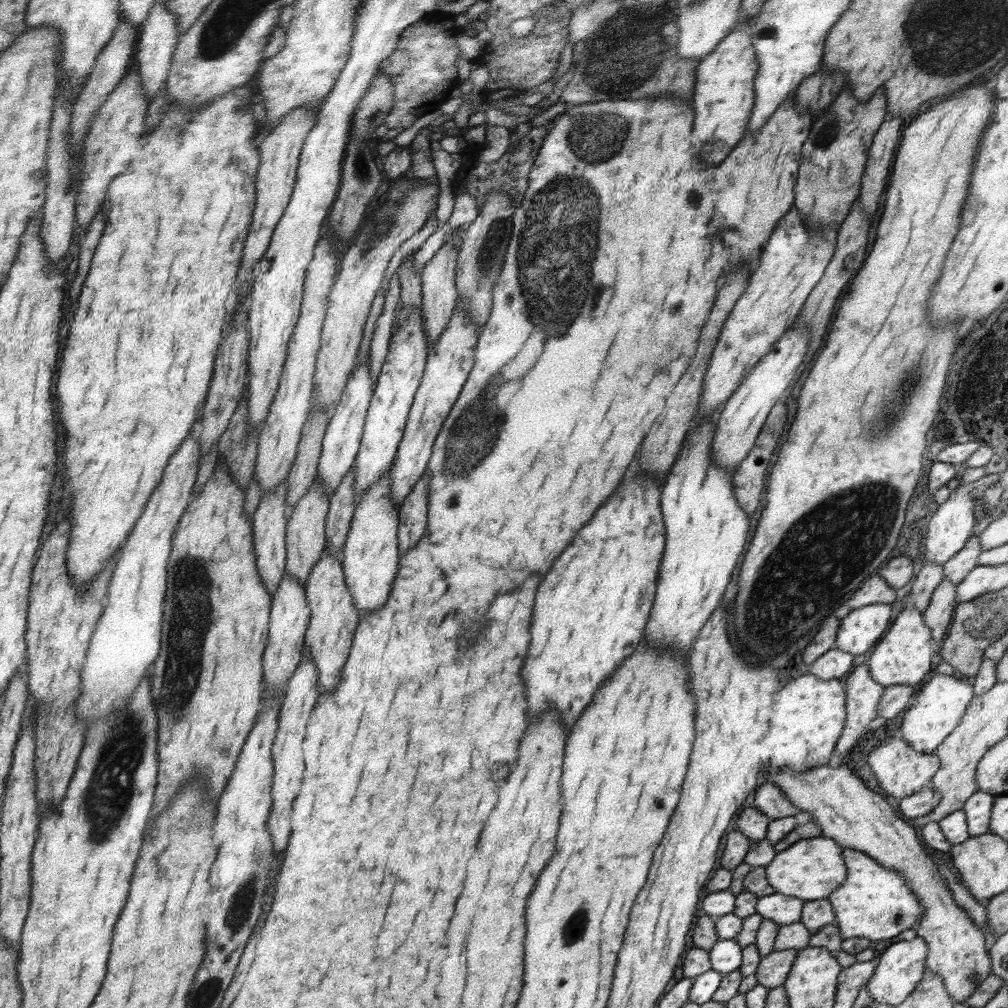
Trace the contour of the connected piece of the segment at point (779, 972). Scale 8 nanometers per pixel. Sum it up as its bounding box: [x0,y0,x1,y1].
[755,950,798,989]

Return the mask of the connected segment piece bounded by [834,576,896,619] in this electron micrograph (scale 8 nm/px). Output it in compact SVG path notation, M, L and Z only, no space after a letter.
M880 576L868 578L854 594L850 600L846 600L834 614L839 619L843 619L852 608L862 608L869 604L892 604L896 600L894 588Z

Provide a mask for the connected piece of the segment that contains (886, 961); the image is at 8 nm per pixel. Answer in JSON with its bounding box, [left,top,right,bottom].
[865,936,927,1007]

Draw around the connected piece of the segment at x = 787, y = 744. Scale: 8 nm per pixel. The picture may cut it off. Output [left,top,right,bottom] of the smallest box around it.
[766,674,846,772]

